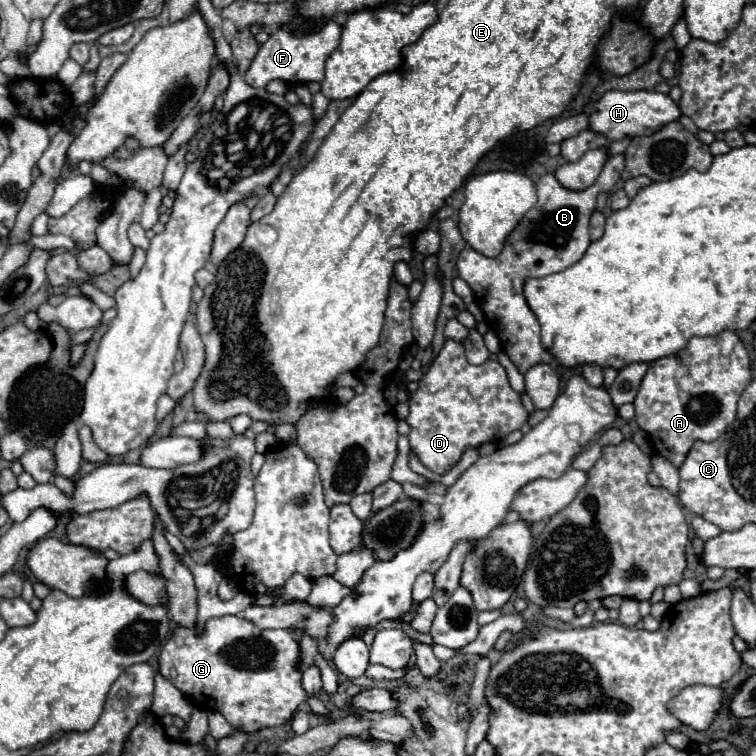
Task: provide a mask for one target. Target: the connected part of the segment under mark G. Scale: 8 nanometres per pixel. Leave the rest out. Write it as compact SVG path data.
M240 616L210 618L200 636L196 636L196 632L190 628L178 626L170 636L170 640L164 644L158 658L160 674L168 678L180 692L184 692L196 708L206 712L220 712L234 728L240 728L244 732L256 732L262 728L280 726L288 722L302 702L306 702L318 716L330 714L330 710L320 698L308 696L302 690L300 684L302 672L298 668L298 660L300 660L300 646L296 634L288 630L260 630Z

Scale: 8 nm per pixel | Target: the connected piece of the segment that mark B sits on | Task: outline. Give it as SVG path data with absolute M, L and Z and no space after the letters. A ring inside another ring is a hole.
M612 156L600 172L598 180L586 190L568 190L554 178L554 174L544 174L536 184L536 206L524 214L514 232L506 238L504 248L496 258L488 258L470 246L466 246L458 256L458 276L474 290L476 304L482 308L486 320L490 324L500 324L490 328L494 328L496 336L500 338L502 350L522 374L534 364L554 362L554 356L540 344L540 334L536 334L538 322L528 302L524 300L524 282L528 278L542 278L554 272L562 272L584 256L592 242L588 224L592 212L596 210L596 198L598 194L610 192L614 188L614 184L620 180L622 168L624 156Z

